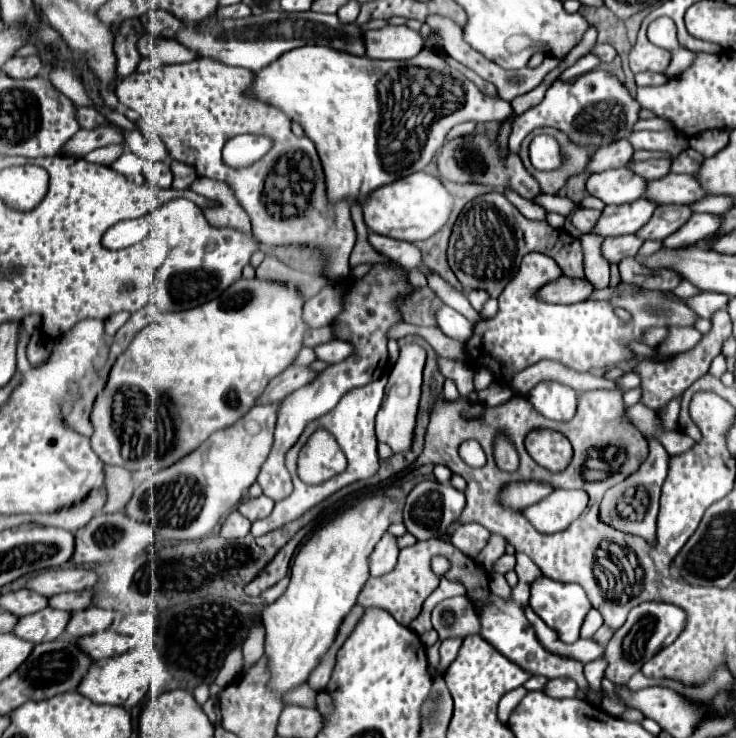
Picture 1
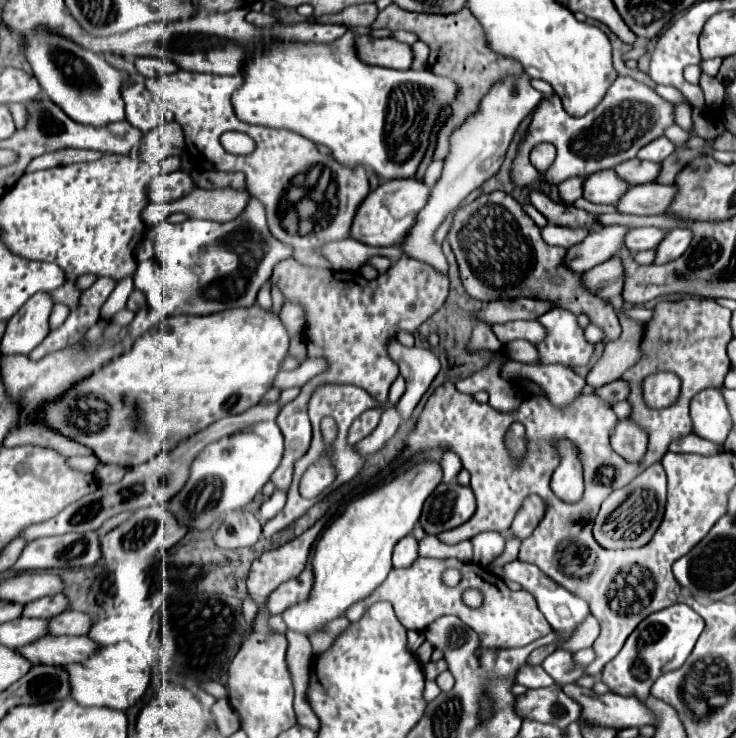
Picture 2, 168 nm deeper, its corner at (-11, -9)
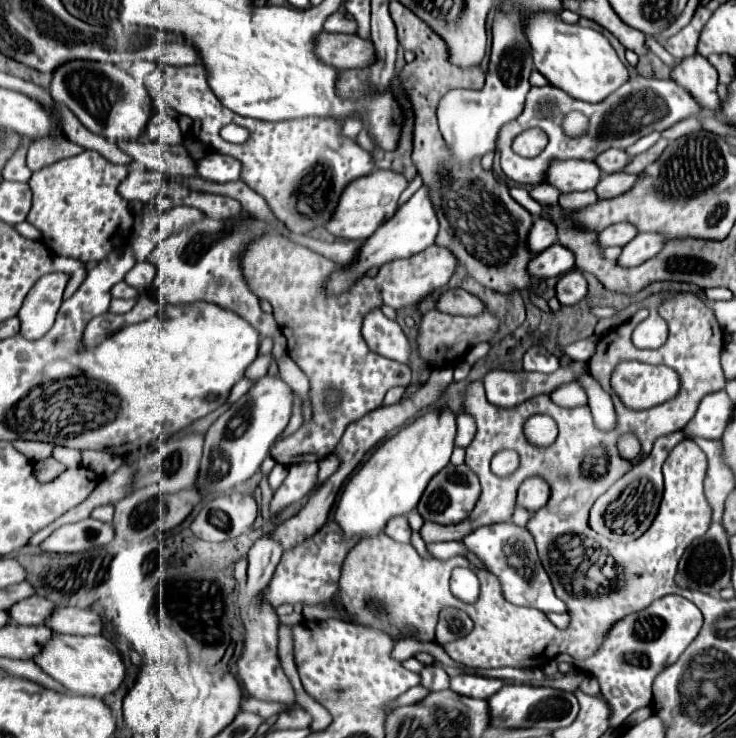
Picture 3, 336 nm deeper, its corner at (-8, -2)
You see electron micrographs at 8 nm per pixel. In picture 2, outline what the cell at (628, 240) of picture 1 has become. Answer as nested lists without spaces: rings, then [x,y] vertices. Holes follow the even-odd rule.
[[[610,258],[594,266],[592,270],[584,272],[580,280],[588,292],[600,296],[602,300],[614,300],[622,292],[622,282],[624,282],[622,262],[618,258]]]

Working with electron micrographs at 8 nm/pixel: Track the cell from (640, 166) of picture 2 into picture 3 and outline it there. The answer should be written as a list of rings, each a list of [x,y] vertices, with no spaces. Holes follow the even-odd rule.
[[[611,149],[609,153],[601,153],[601,157],[597,157],[595,163],[601,167],[603,173],[617,173],[617,171],[623,171],[629,161],[631,157],[625,151]]]

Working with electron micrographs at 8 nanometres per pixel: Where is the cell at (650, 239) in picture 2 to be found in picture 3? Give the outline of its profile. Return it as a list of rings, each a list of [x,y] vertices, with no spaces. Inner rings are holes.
[[[615,223],[615,225],[609,225],[607,229],[601,231],[601,245],[605,247],[625,247],[629,241],[635,239],[637,235],[637,227],[631,225],[631,223]]]

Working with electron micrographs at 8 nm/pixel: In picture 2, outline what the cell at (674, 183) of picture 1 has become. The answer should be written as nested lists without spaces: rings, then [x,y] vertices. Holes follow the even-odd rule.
[[[640,184],[630,186],[628,192],[624,192],[620,204],[616,204],[616,210],[622,214],[638,214],[638,216],[652,216],[652,214],[664,214],[670,202],[674,200],[676,188],[672,184]]]

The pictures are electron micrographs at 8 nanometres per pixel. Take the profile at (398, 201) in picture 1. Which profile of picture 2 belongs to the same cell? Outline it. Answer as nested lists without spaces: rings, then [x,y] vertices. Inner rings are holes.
[[[416,178],[408,180],[382,180],[370,196],[364,198],[364,204],[356,210],[356,220],[352,222],[352,236],[354,240],[366,246],[396,246],[400,244],[406,234],[410,232],[412,224],[416,222],[418,212],[424,208],[428,200],[430,188]]]

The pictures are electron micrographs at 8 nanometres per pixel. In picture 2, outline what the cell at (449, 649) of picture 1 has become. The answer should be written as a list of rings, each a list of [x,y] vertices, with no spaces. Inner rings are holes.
[[[444,660],[428,662],[428,664],[424,664],[422,668],[424,668],[424,676],[426,676],[428,680],[436,680],[436,676],[438,676],[440,672],[444,672],[444,670],[446,670],[446,662],[444,662]]]

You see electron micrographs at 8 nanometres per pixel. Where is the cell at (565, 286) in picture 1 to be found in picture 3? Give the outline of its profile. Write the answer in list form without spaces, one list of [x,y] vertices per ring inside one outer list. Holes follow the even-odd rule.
[[[449,289],[437,301],[437,309],[449,315],[465,315],[465,317],[479,317],[485,311],[485,303],[467,293],[465,289]]]

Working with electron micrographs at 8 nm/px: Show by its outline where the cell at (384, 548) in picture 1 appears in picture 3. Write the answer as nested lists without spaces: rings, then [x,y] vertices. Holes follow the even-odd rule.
[[[397,517],[397,519],[389,521],[389,525],[385,527],[385,535],[389,535],[397,543],[409,543],[409,539],[411,539],[411,527],[409,527],[405,517]]]

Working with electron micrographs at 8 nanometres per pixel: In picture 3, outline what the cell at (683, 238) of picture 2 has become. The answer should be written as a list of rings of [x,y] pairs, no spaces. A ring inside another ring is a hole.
[[[639,233],[629,245],[623,247],[619,263],[625,267],[637,267],[643,261],[661,253],[667,245],[667,237],[663,233]]]

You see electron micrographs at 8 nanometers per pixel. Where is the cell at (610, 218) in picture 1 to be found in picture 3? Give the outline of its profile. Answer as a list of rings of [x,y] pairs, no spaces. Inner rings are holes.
[[[559,243],[551,245],[547,251],[541,251],[537,259],[533,259],[533,273],[541,279],[549,277],[561,277],[563,273],[571,271],[575,267],[575,253]]]

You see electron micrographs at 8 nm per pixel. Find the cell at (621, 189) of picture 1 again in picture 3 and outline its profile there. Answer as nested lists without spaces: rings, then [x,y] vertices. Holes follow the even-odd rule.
[[[563,161],[561,165],[553,165],[553,173],[549,173],[547,183],[557,185],[563,193],[571,193],[595,189],[601,177],[603,173],[593,161]]]

